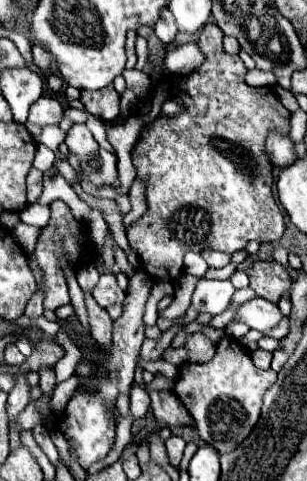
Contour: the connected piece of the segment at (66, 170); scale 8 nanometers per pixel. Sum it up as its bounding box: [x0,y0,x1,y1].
[54,160,76,186]

